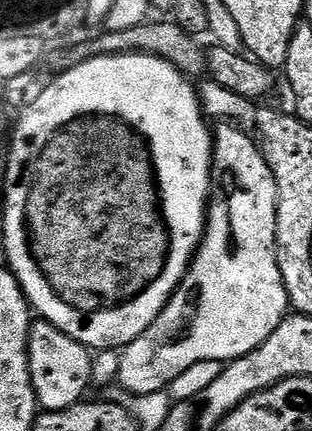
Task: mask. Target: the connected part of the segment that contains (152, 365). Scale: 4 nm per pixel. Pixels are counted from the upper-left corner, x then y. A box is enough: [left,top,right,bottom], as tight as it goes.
[118,122,289,396]

